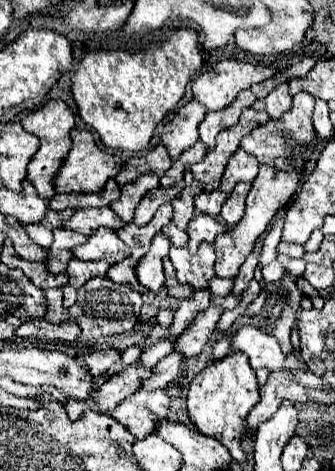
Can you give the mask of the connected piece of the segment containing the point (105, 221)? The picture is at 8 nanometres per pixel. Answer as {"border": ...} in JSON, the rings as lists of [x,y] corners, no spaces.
{"border":[[[101,207],[101,209],[79,209],[71,219],[65,221],[63,227],[79,231],[83,235],[91,235],[91,231],[97,231],[99,227],[121,229],[125,227],[125,223],[119,219],[119,215],[115,215],[111,207]]]}

